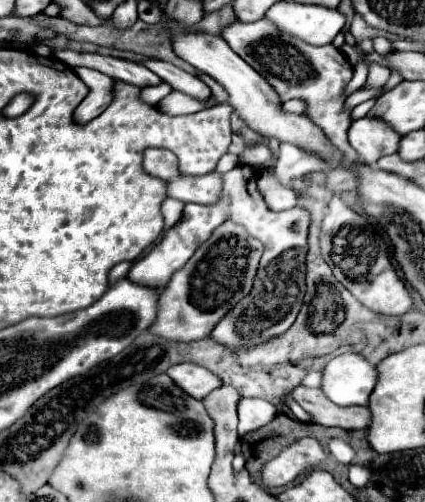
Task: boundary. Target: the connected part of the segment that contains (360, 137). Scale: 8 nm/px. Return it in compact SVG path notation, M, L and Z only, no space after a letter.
M377 118L355 120L347 132L349 144L361 156L361 162L375 164L381 156L395 154L399 150L401 136Z

